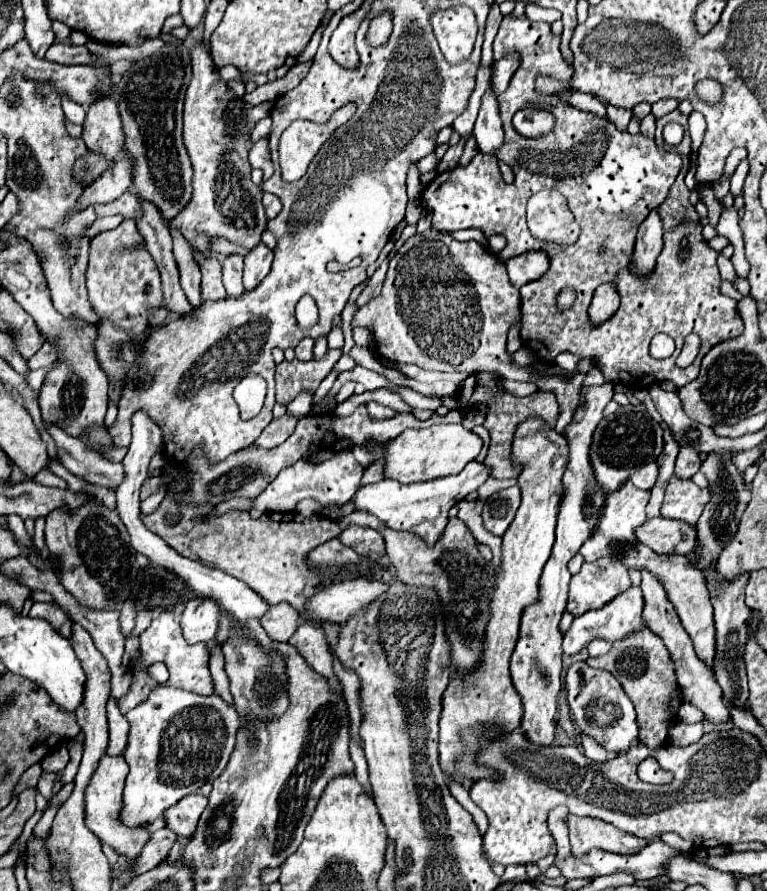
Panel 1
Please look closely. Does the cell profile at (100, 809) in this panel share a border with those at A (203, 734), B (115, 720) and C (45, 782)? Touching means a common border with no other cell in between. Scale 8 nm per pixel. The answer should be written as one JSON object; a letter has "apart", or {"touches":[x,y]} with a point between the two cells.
{"A":{"touches":[122,799]},"B":{"touches":[113,754]},"C":"apart"}

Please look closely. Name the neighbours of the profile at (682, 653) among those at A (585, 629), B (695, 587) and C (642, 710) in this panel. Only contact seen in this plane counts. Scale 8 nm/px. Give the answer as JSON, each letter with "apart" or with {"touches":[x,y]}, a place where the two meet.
{"A":{"touches":[643,608]},"B":{"touches":[678,616]},"C":{"touches":[667,651]}}

